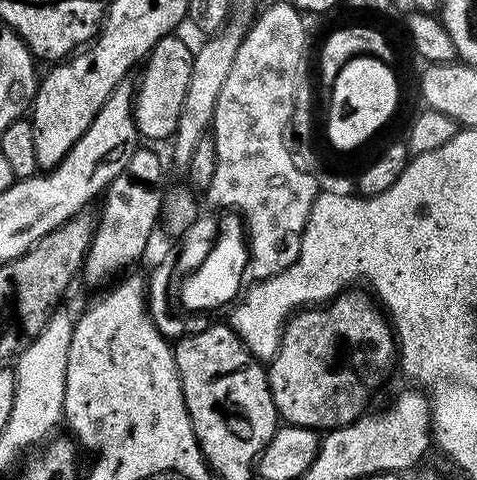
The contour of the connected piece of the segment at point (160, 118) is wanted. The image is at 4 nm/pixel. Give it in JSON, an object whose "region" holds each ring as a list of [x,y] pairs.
{"region":[[[178,34],[164,35],[157,41],[157,45],[147,56],[142,64],[143,76],[139,79],[139,88],[133,91],[133,110],[135,113],[135,127],[144,140],[167,139],[170,140],[177,129],[177,121],[181,117],[181,109],[185,101],[185,89],[189,87],[189,73],[191,72],[192,48],[187,48],[183,39],[178,39]]]}

